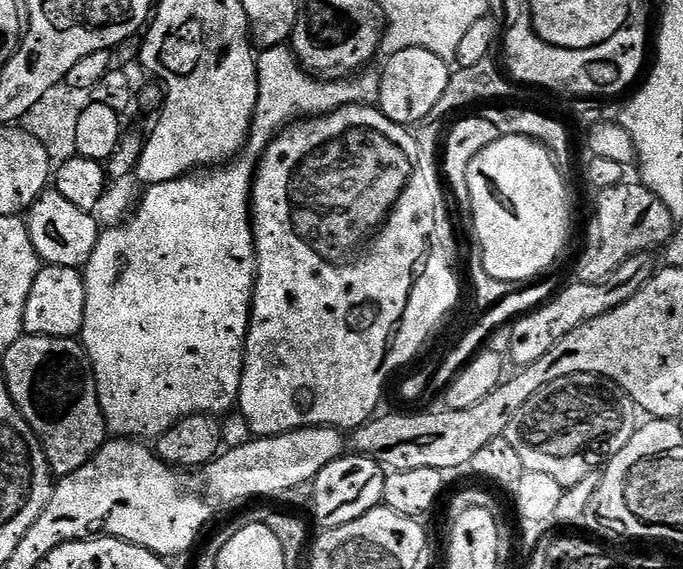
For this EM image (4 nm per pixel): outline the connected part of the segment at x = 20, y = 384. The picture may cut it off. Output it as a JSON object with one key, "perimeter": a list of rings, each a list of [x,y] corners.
{"perimeter":[[[22,335],[2,358],[2,375],[26,422],[36,432],[48,466],[57,477],[74,474],[102,447],[109,435],[98,402],[96,373],[83,343],[67,336]]]}

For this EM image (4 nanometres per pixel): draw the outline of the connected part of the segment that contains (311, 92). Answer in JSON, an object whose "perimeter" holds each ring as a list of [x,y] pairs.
{"perimeter":[[[291,47],[266,48],[258,56],[258,106],[252,119],[252,131],[248,133],[247,151],[259,154],[268,147],[272,137],[297,118],[322,116],[343,108],[346,104],[371,105],[380,95],[380,78],[374,71],[361,71],[351,78],[322,80],[304,71]]]}

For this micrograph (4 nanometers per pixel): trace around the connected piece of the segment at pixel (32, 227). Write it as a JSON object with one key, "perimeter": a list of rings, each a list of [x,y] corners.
{"perimeter":[[[45,190],[32,204],[26,223],[30,238],[34,242],[34,250],[45,265],[83,269],[90,254],[94,254],[94,246],[98,246],[100,241],[102,224],[96,218],[91,212],[78,210],[78,206],[74,206],[74,202],[67,198],[62,198],[60,192]]]}

